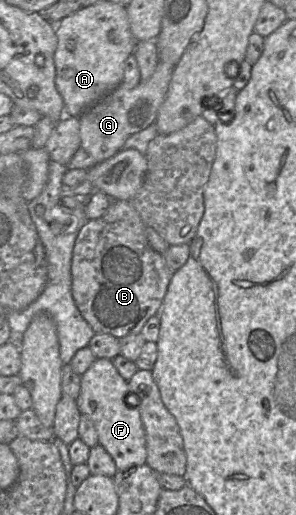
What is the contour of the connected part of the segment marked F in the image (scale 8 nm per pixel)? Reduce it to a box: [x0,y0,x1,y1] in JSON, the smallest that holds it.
[76,359,146,471]

